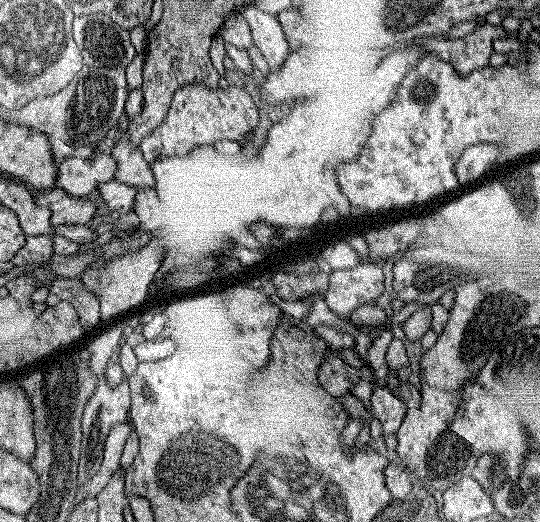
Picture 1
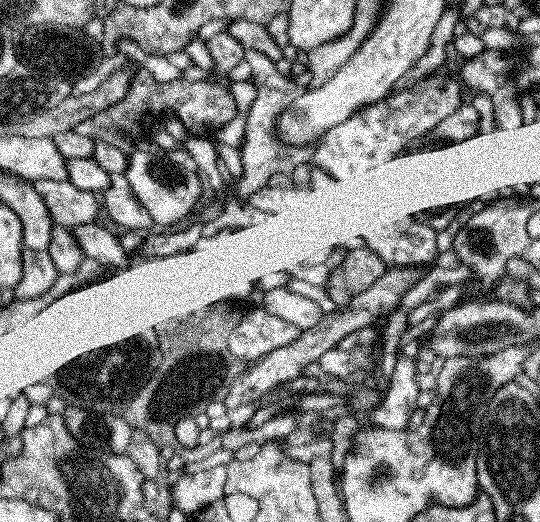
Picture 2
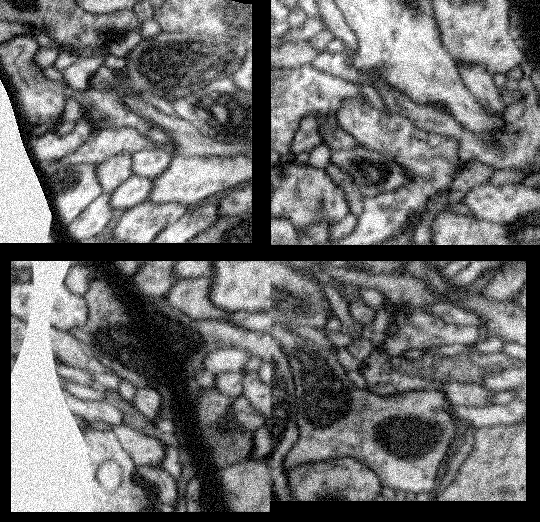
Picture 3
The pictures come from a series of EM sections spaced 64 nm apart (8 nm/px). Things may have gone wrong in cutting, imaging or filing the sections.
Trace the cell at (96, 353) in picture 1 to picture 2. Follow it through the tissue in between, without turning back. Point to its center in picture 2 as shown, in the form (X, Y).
(144, 454)

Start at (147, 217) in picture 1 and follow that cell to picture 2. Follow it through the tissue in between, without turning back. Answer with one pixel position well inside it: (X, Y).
(126, 210)

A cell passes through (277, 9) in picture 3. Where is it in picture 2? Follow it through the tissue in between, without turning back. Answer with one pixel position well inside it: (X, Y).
(516, 0)

